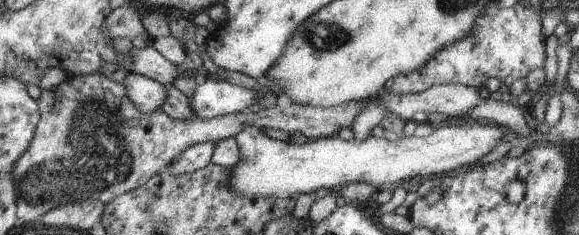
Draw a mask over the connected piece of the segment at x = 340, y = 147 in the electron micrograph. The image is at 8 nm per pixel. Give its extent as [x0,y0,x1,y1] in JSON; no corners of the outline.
[230,121,510,199]

